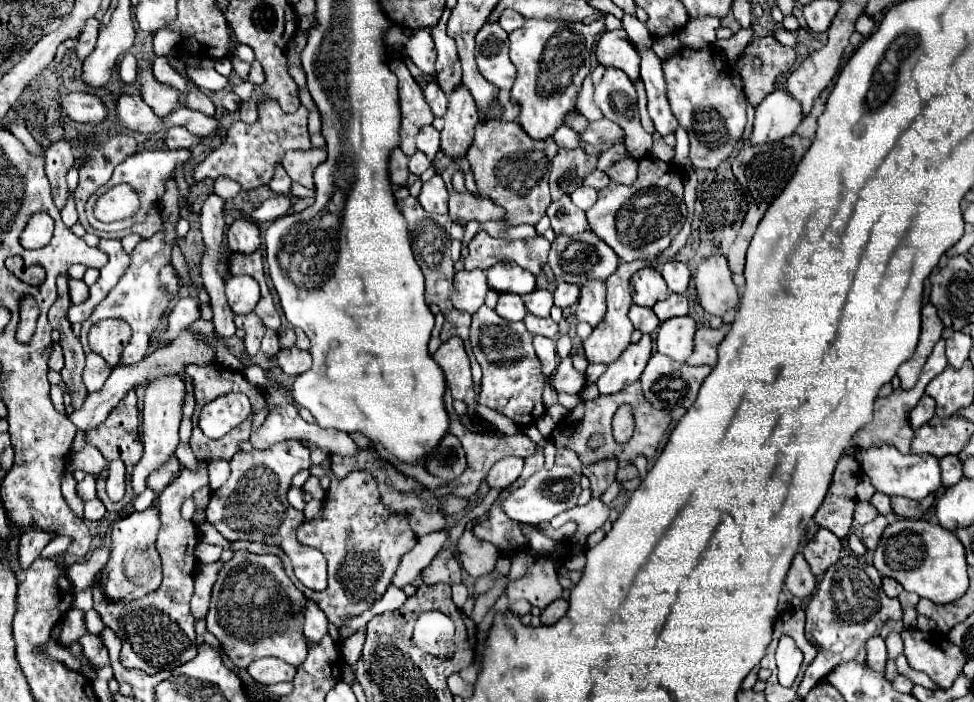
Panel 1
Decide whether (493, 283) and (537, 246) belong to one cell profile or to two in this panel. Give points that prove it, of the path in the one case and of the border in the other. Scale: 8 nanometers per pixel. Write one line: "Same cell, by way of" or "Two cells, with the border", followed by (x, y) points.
Two cells, with the border (486, 270), (501, 262), (514, 262), (520, 265), (522, 269), (527, 269), (530, 273), (537, 276)

